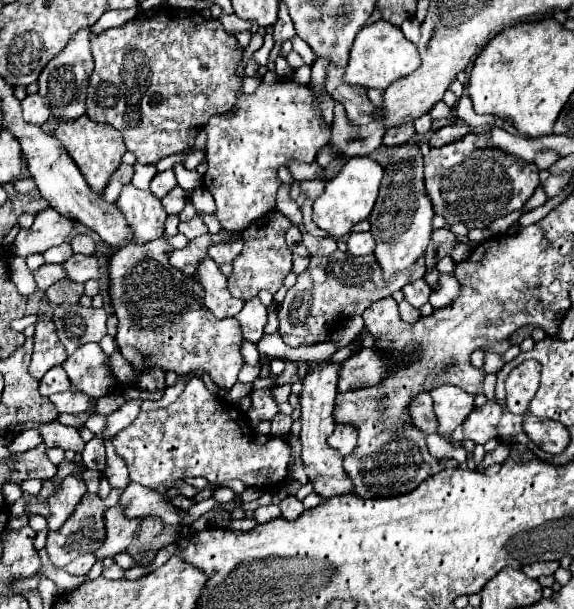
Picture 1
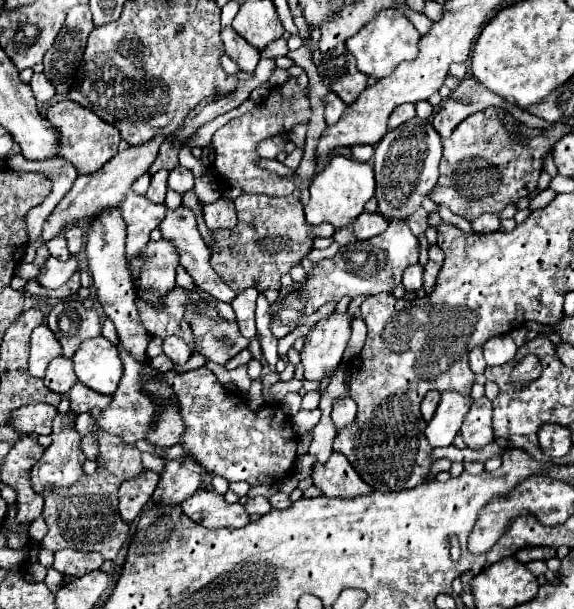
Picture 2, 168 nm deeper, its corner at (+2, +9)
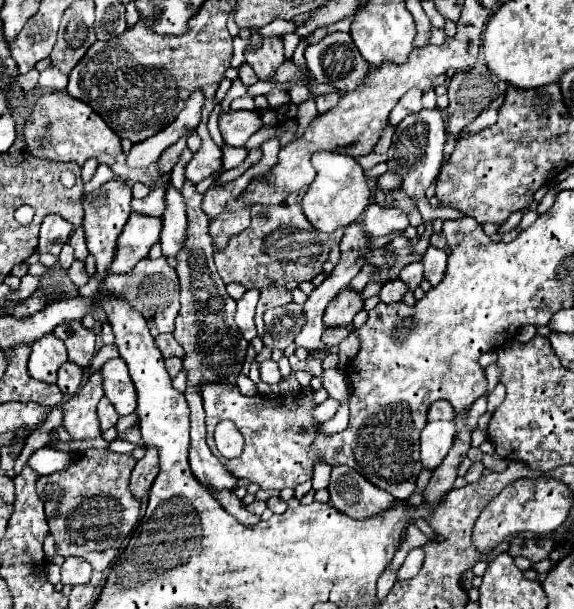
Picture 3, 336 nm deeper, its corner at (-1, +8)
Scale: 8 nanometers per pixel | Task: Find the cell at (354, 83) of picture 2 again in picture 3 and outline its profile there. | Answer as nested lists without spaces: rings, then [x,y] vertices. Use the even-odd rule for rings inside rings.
[[[332,33],[316,45],[308,45],[306,63],[318,83],[332,85],[340,93],[348,93],[360,87],[366,79],[368,63],[354,47],[348,33]]]

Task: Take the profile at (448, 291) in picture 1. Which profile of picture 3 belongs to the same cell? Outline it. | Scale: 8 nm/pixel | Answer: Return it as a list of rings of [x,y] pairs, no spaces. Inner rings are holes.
[[[430,245],[422,257],[422,263],[424,263],[424,277],[428,279],[428,283],[432,287],[438,285],[446,271],[446,251]]]

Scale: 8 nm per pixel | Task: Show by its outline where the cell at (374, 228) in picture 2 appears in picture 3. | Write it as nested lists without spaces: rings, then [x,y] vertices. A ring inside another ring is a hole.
[[[372,203],[364,211],[364,231],[368,237],[384,237],[392,231],[404,231],[408,227],[408,217],[392,207],[380,207]]]

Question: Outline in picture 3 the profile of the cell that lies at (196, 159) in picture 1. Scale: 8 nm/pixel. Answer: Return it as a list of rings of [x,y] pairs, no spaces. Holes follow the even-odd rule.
[[[66,91],[44,93],[36,101],[24,127],[24,141],[26,141],[26,153],[30,153],[32,157],[54,159],[54,161],[74,161],[78,165],[84,165],[86,159],[94,157],[98,159],[98,163],[106,163],[115,176],[129,179],[133,183],[139,182],[148,187],[161,177],[158,162],[139,170],[126,167],[124,153],[120,147],[120,137],[104,123],[104,119],[98,113],[94,113],[86,103],[72,99]]]

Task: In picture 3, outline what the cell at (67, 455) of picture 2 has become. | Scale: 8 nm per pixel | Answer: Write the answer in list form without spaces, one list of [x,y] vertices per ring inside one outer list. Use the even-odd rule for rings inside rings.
[[[94,373],[86,385],[64,403],[62,427],[68,431],[72,441],[82,441],[88,437],[100,437],[100,421],[96,415],[96,405],[104,395],[100,387],[100,375]]]

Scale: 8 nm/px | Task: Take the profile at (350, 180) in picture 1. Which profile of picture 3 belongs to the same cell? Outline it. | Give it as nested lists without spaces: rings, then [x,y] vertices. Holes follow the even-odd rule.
[[[314,153],[312,165],[316,169],[316,179],[302,199],[304,215],[322,233],[332,233],[338,227],[348,227],[370,205],[370,179],[364,175],[364,169],[356,163],[354,157],[342,153]]]

